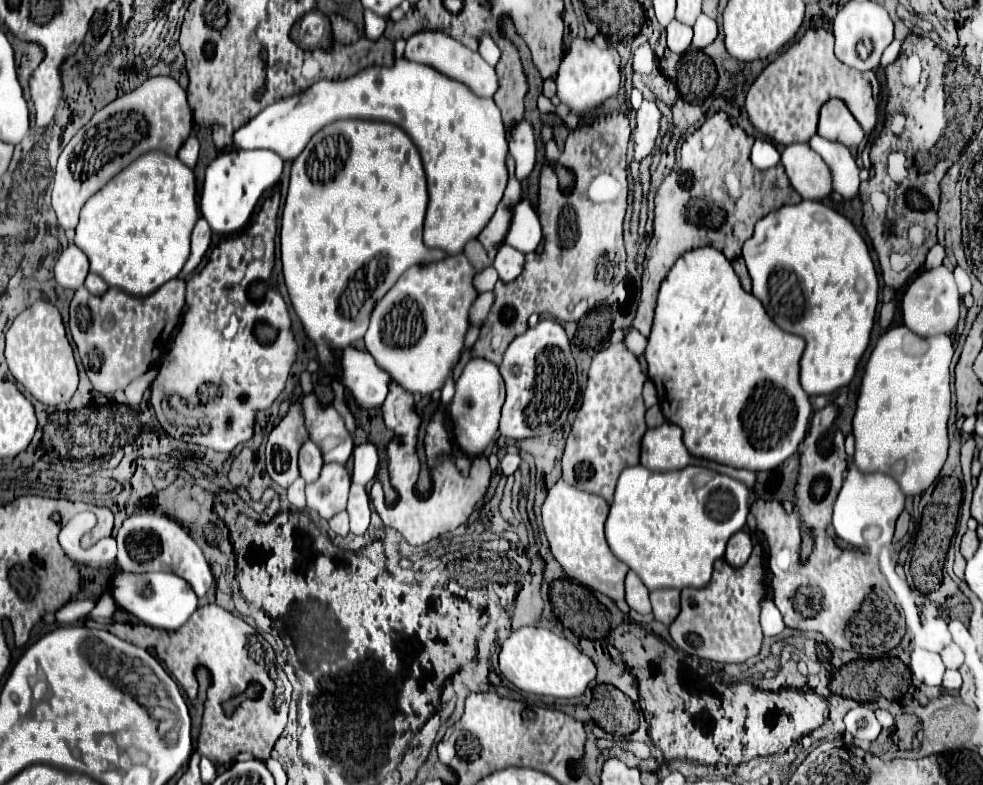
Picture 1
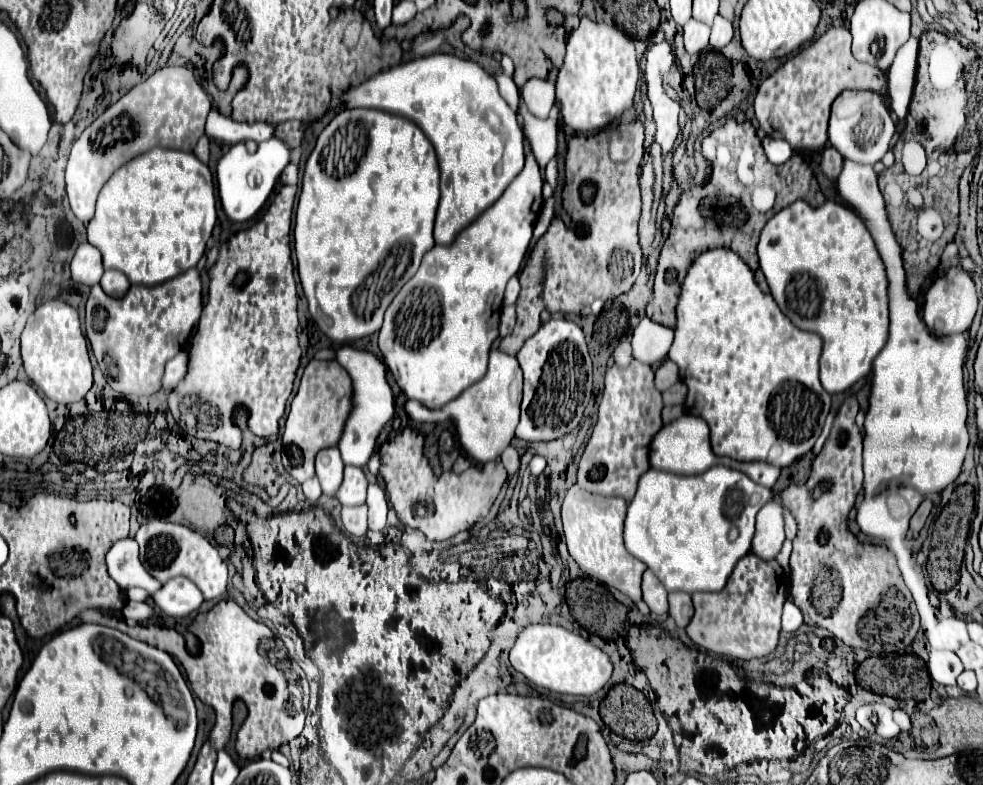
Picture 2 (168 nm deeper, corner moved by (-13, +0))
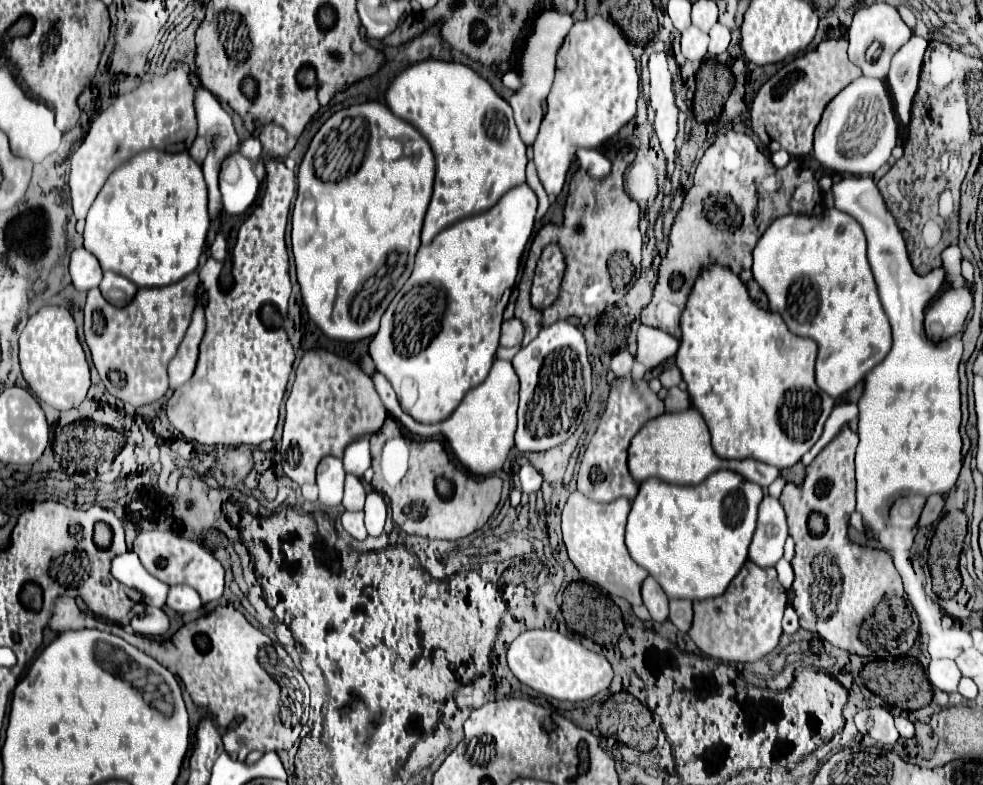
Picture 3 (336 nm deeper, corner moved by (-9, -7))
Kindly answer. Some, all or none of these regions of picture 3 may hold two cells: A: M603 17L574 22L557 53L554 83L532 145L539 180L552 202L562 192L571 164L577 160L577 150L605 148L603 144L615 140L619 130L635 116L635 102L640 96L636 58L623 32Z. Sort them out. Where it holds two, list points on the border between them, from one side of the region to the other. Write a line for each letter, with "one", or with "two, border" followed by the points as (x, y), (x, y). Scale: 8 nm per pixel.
A: one

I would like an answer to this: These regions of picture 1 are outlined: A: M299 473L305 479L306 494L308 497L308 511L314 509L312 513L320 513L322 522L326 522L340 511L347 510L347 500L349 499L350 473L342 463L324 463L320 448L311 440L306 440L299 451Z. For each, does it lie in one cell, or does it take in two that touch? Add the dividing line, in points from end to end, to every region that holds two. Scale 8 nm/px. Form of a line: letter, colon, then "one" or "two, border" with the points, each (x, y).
A: two, border (322, 457), (319, 477), (310, 483)

